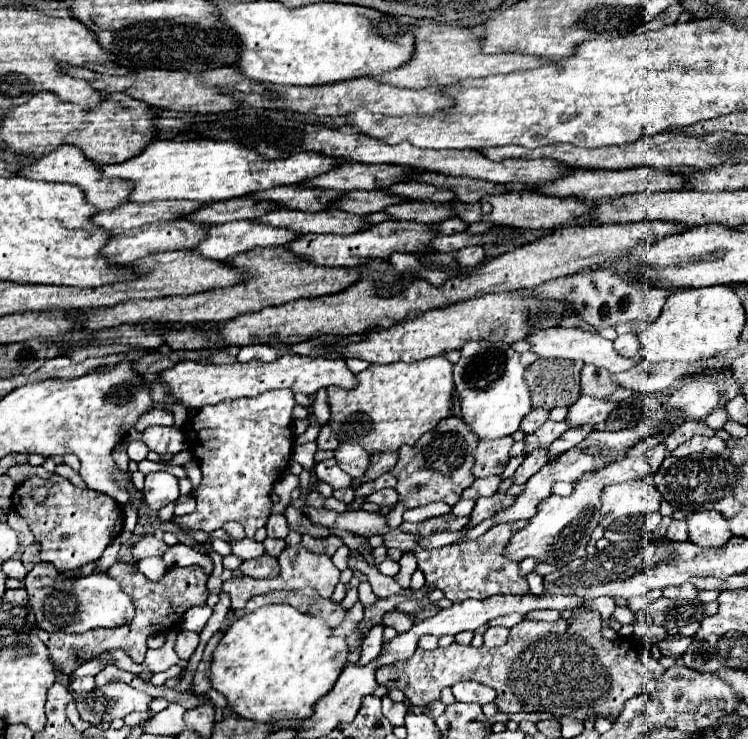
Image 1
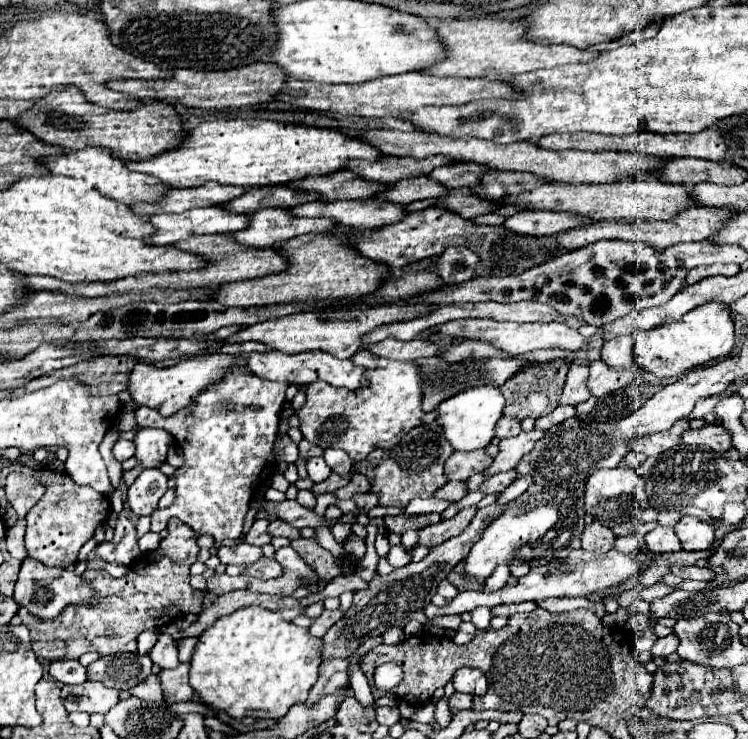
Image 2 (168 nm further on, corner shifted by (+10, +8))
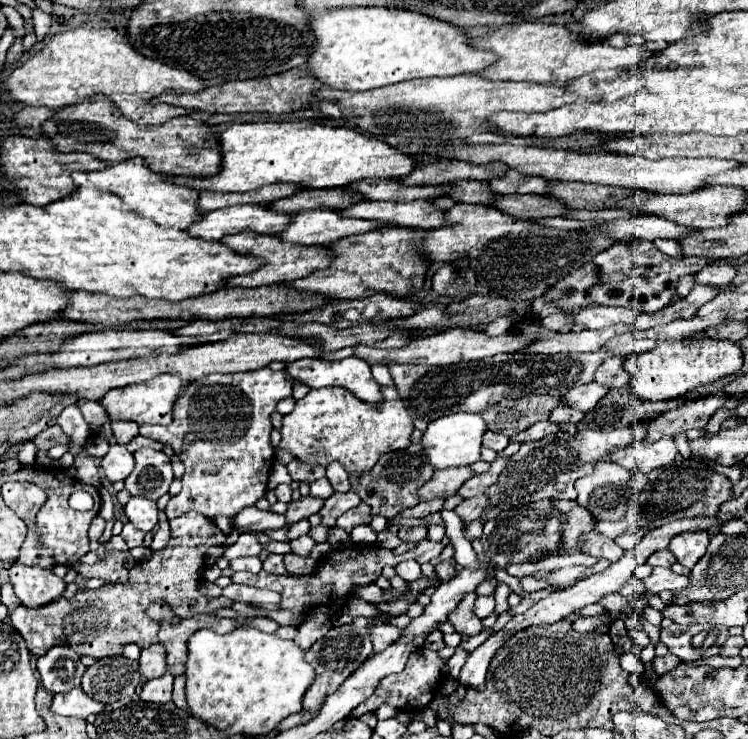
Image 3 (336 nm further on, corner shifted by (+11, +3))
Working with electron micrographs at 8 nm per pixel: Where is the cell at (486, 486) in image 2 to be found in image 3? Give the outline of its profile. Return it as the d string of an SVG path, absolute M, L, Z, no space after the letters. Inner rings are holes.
M483 493L483 495L477 495L477 497L471 497L471 499L465 499L461 505L455 507L455 513L463 519L463 521L473 521L473 519L479 519L483 509L489 505L489 497Z

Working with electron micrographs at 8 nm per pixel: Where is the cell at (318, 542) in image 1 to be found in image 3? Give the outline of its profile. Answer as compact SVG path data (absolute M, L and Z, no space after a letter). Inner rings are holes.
M295 553L285 555L285 565L295 575L313 575L317 571L317 561L313 561L311 557L295 555Z

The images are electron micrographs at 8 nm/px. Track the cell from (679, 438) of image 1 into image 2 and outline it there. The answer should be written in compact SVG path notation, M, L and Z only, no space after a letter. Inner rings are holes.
M678 420L666 432L654 432L654 434L646 434L646 436L636 438L634 442L630 442L630 450L642 452L646 456L658 456L658 454L682 444L682 432L688 428L690 428L688 420Z

